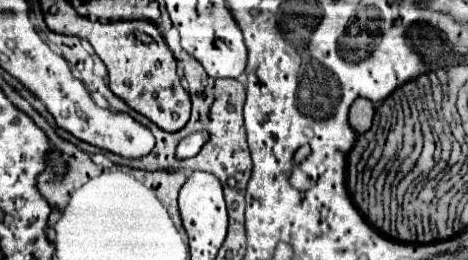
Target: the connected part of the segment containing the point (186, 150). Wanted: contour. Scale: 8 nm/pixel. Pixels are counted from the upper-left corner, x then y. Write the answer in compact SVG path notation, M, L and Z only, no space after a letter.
M196 132L188 138L184 138L178 144L178 158L190 158L194 154L198 154L198 150L202 148L202 144L206 142L206 132Z

